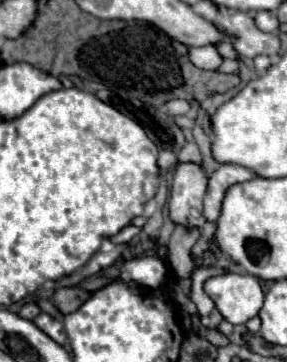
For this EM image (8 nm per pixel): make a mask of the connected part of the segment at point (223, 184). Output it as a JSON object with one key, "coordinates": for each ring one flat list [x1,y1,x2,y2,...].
{"coordinates":[[221,164,209,178,207,194,205,194,205,204,203,212,207,220,217,220,221,212,221,202,225,196,225,190,237,182,253,180,257,174,251,172,249,168,243,168,239,164]]}

